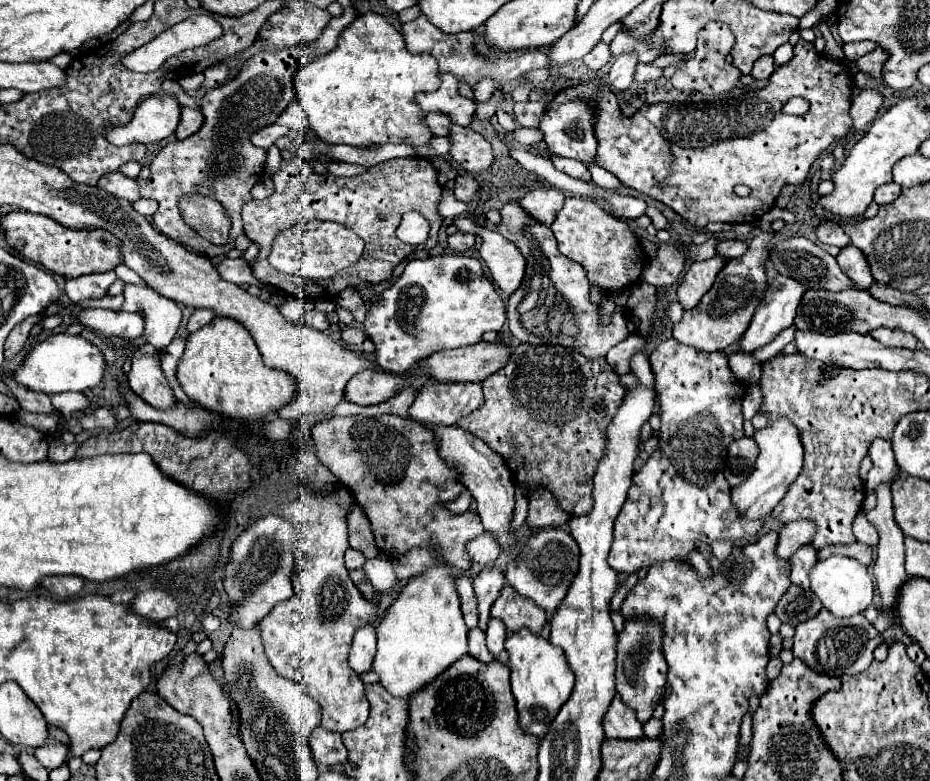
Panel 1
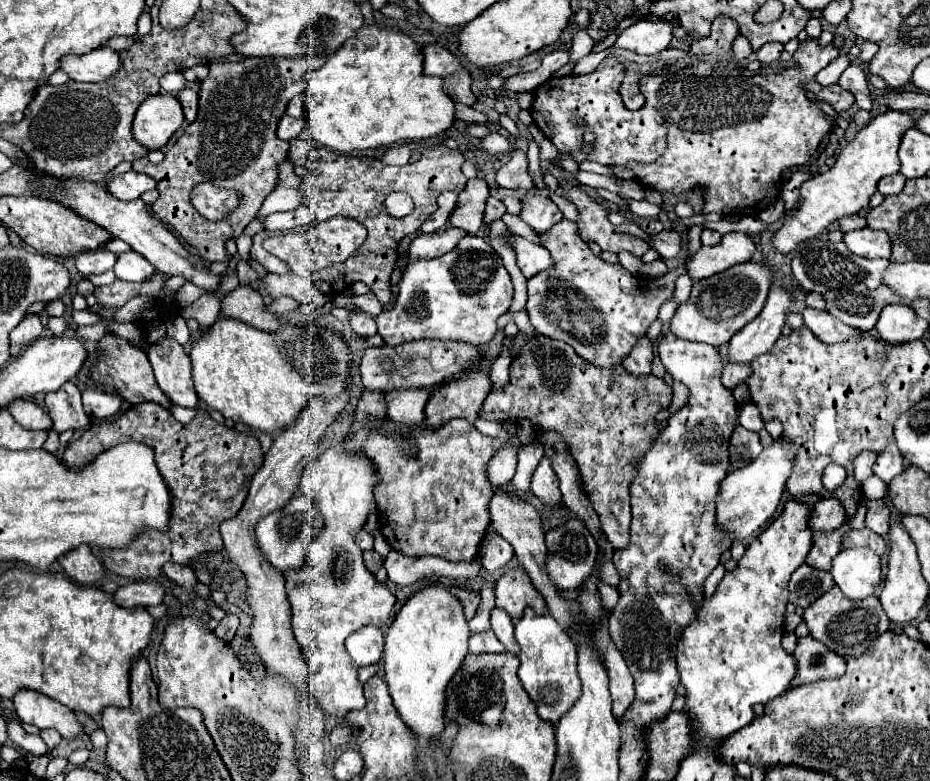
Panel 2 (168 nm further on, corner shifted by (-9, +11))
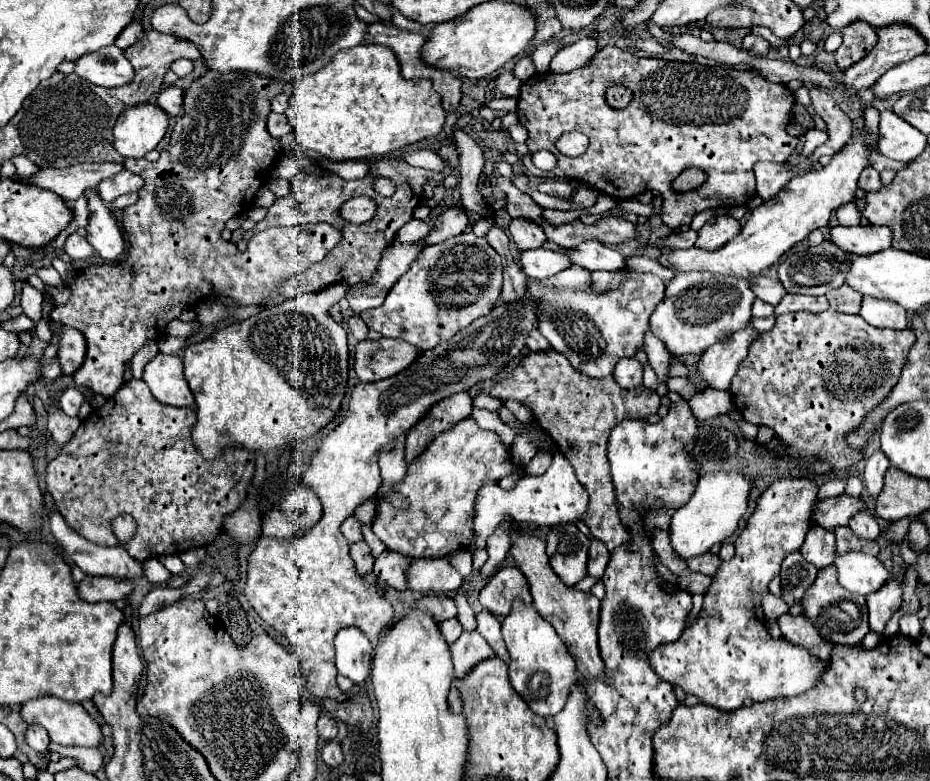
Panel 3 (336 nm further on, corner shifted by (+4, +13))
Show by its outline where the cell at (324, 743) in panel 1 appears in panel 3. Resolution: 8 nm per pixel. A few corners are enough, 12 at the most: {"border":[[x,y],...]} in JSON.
{"border":[[326,712],[318,720],[318,736],[332,740],[338,734],[338,722]]}

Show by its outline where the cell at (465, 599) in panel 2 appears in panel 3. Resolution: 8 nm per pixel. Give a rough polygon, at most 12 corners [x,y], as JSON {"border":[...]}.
{"border":[[424,598],[414,608],[428,610],[436,622],[454,618],[454,600]]}

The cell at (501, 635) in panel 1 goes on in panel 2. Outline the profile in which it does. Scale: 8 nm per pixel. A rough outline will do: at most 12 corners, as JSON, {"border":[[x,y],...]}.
{"border":[[501,608],[493,610],[491,628],[511,654],[519,654],[513,622]]}

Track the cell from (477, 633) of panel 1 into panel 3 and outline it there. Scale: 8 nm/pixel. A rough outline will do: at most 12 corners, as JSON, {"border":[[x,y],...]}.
{"border":[[476,630],[450,646],[456,678],[496,656]]}

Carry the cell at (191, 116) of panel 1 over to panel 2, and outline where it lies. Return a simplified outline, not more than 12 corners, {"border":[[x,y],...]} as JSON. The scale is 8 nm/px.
{"border":[[191,88],[179,92],[179,102],[185,120],[193,122],[197,116],[199,96]]}

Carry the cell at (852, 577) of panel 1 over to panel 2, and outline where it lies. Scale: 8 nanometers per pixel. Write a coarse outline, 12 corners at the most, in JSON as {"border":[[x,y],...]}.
{"border":[[845,548],[831,576],[851,600],[881,584],[881,560],[869,548]]}

